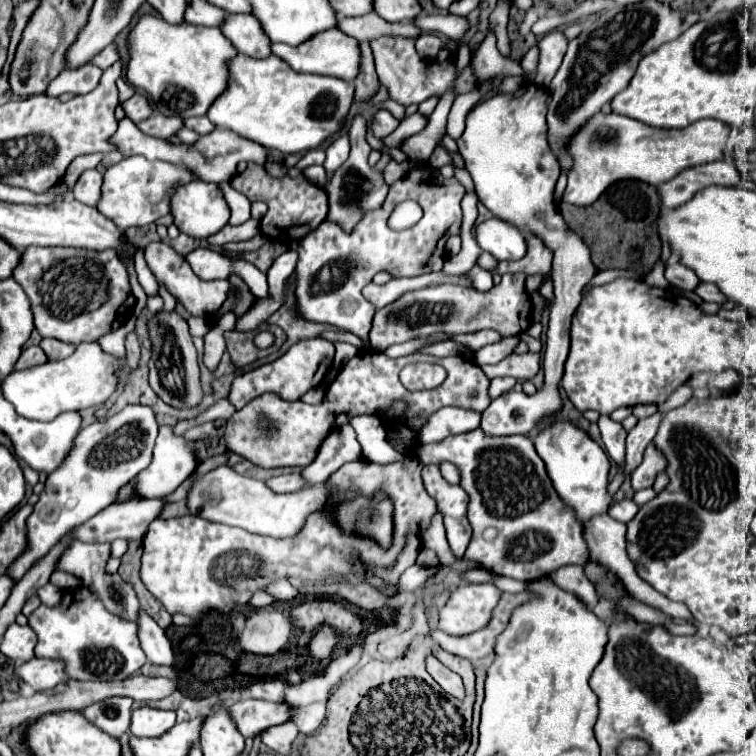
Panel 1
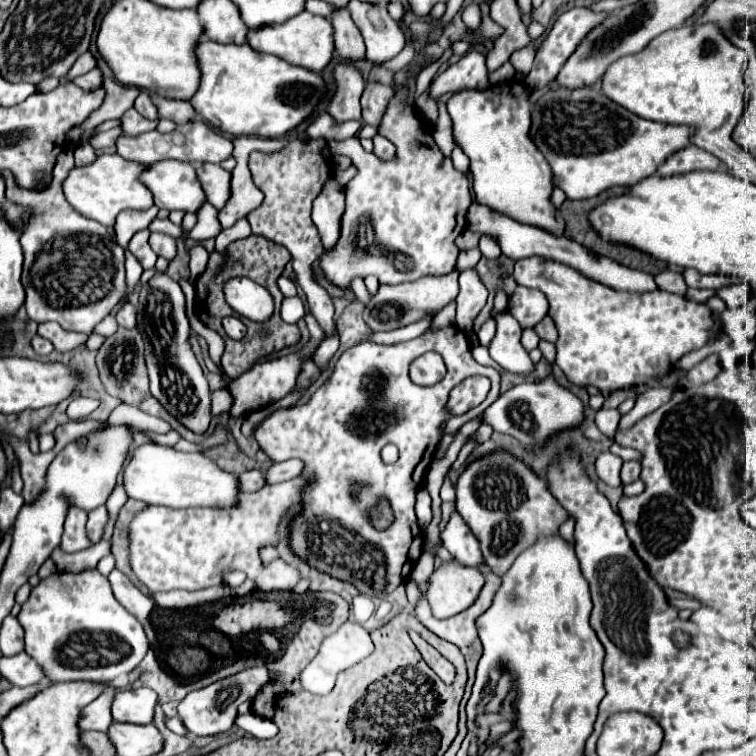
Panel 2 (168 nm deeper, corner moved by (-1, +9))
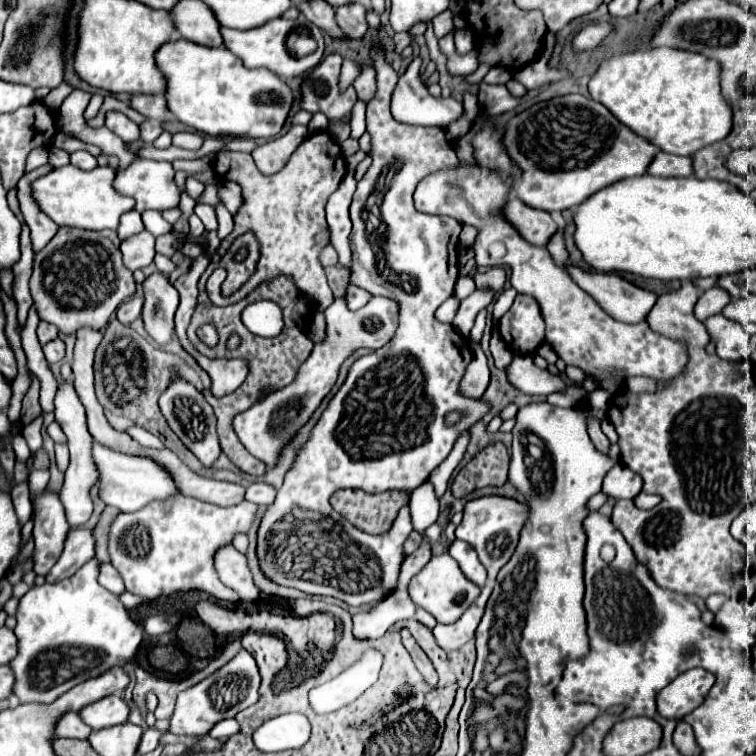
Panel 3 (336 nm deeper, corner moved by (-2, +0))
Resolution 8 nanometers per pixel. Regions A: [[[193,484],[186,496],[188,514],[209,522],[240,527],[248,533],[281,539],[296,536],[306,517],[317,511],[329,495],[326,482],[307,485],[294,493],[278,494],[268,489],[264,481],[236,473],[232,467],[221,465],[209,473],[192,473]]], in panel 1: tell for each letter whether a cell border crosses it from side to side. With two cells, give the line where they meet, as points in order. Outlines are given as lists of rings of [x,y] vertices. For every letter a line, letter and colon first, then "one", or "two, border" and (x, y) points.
A: one

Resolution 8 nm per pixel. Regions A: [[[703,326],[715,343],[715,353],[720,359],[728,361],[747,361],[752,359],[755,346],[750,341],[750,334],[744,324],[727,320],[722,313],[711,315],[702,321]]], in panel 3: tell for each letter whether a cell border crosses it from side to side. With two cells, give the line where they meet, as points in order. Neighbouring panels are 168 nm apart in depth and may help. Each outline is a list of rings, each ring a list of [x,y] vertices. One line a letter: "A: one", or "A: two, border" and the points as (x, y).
A: one

